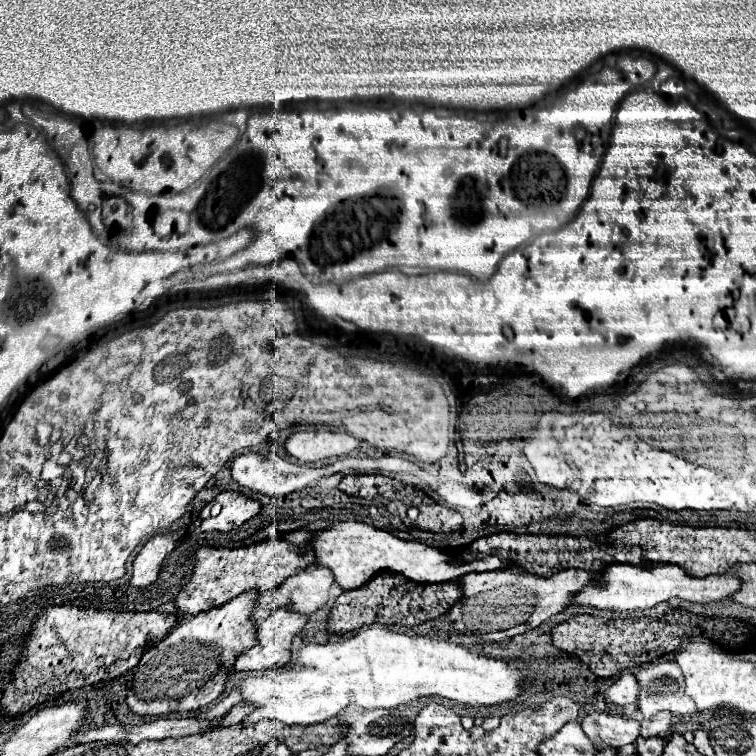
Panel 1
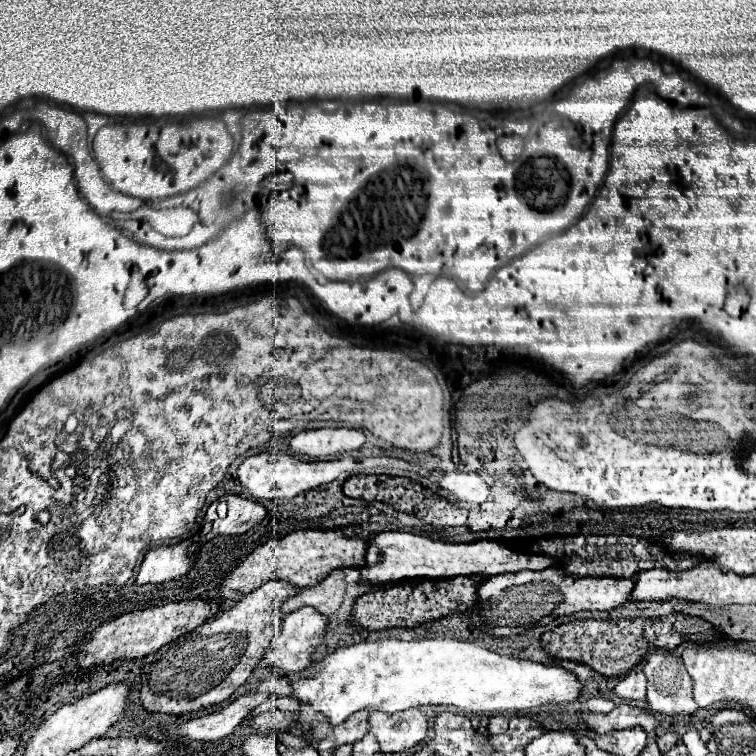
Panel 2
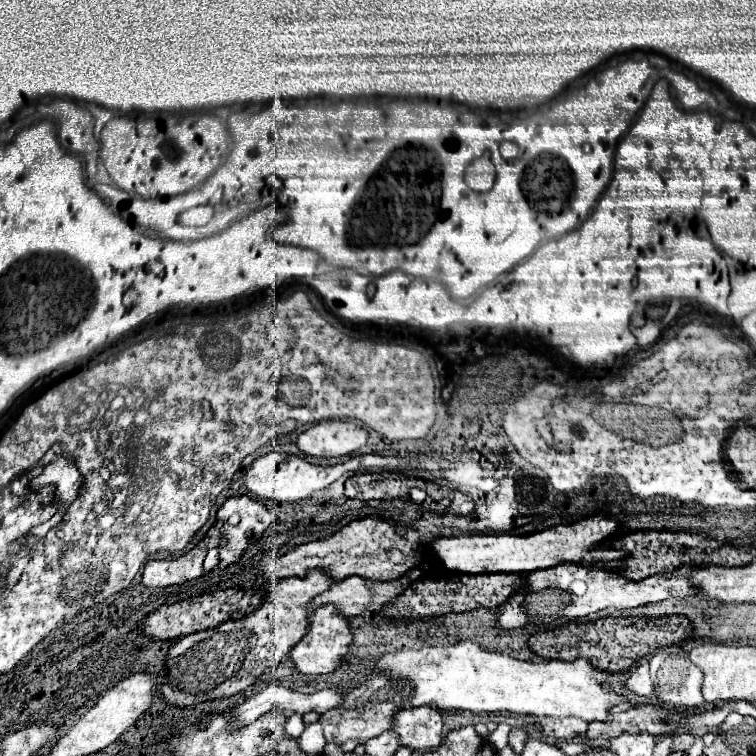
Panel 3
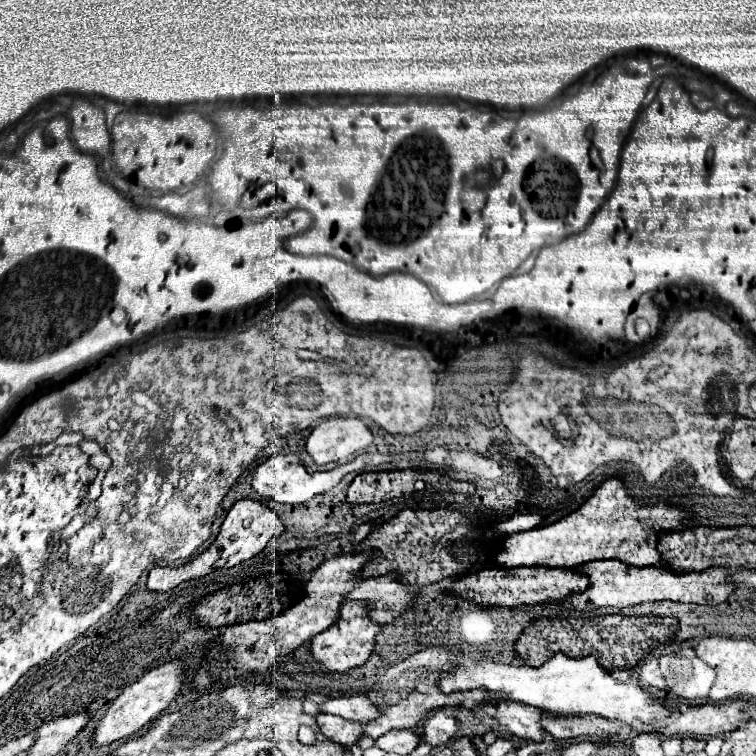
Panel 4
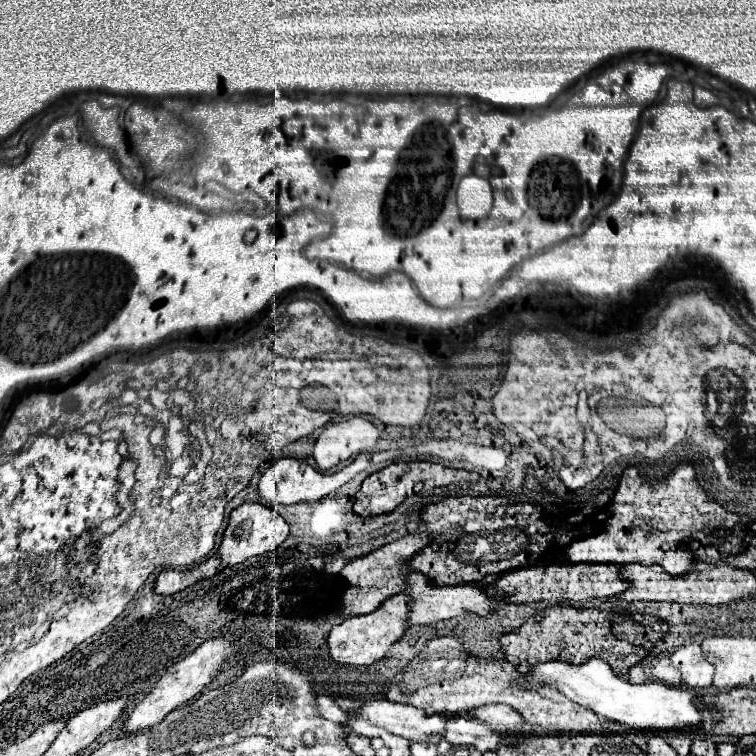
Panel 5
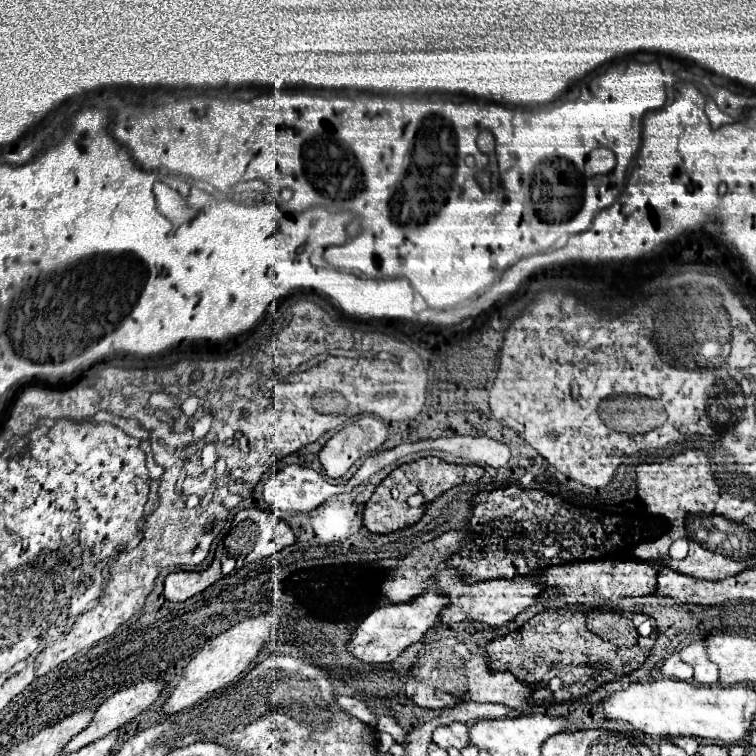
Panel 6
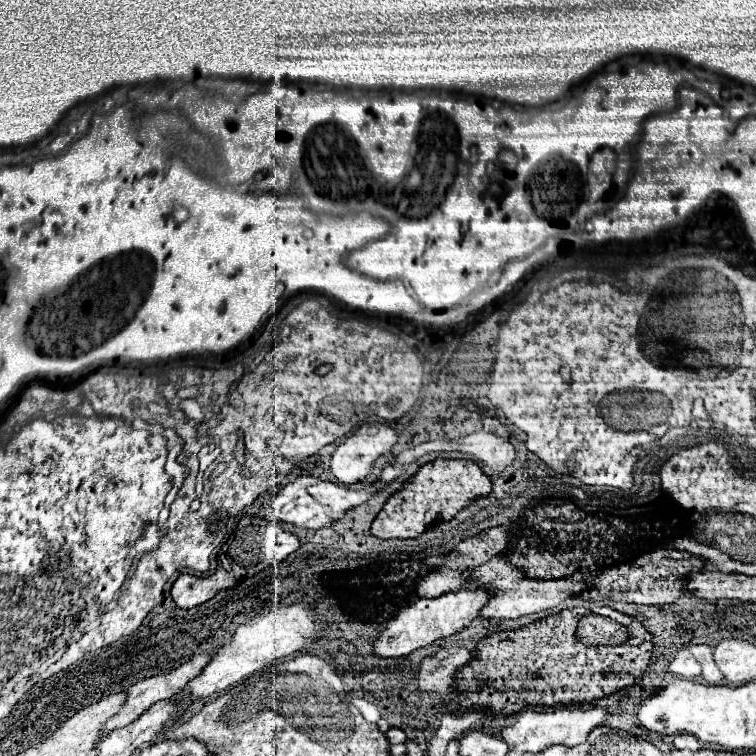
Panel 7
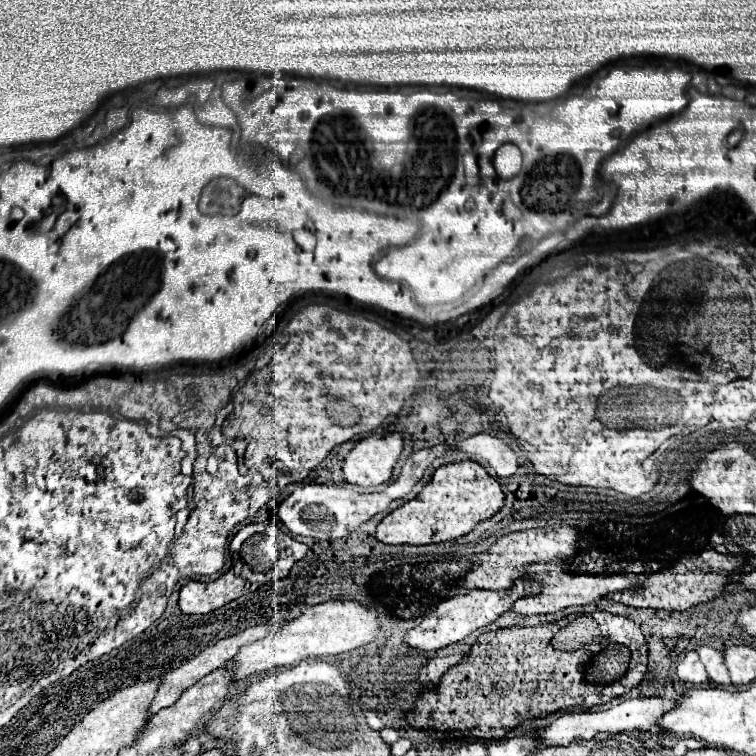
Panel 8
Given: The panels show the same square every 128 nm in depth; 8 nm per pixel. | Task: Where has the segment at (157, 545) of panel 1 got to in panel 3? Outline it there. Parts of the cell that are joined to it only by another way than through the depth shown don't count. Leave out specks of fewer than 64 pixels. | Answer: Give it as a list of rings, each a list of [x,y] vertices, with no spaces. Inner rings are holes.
[[[190,550],[178,558],[150,560],[142,572],[142,584],[148,588],[164,588],[170,584],[184,584],[192,578],[202,576],[202,552],[204,550],[200,550],[196,556],[196,550]]]

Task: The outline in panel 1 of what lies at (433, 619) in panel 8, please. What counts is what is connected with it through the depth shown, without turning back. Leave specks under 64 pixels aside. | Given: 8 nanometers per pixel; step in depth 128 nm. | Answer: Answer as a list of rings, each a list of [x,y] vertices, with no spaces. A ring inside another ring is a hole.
[[[274,610],[264,622],[256,624],[256,646],[244,650],[234,664],[234,670],[266,670],[284,666],[290,660],[292,638],[306,624],[304,614]]]

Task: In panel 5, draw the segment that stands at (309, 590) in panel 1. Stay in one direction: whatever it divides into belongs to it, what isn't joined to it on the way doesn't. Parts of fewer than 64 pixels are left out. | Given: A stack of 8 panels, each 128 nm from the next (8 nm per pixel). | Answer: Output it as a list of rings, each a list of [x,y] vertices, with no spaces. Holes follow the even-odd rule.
[[[410,572],[406,578],[408,588],[404,594],[408,596],[408,624],[430,624],[438,620],[446,620],[452,616],[462,616],[466,612],[474,612],[478,616],[486,616],[492,608],[500,604],[500,598],[488,598],[480,586],[472,584],[460,584],[460,586],[434,586],[428,582],[428,578],[420,572]]]

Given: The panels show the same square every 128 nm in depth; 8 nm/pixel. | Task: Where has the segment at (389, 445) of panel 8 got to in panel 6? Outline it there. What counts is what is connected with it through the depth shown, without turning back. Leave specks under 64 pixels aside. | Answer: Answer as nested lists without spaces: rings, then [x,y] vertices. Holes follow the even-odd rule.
[[[374,416],[358,418],[340,432],[336,432],[320,450],[318,458],[330,478],[338,478],[368,452],[374,452],[388,438],[384,422]]]

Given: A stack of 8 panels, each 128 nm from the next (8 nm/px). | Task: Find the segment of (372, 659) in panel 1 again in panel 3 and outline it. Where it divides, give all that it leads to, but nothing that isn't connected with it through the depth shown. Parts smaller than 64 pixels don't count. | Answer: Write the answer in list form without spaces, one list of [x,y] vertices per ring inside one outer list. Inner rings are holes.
[[[458,642],[452,646],[428,646],[418,650],[386,650],[378,654],[374,660],[370,660],[370,672],[356,676],[336,690],[340,694],[346,694],[366,682],[368,676],[374,674],[386,674],[396,682],[404,682],[412,686],[412,706],[434,706],[440,710],[456,708],[456,710],[470,710],[476,714],[490,714],[490,712],[512,712],[512,714],[530,714],[530,716],[552,716],[552,718],[566,718],[566,716],[578,716],[582,720],[610,720],[608,708],[618,702],[626,702],[628,698],[624,694],[614,694],[610,690],[604,690],[594,680],[594,668],[588,664],[588,660],[578,658],[572,664],[560,662],[560,660],[548,660],[548,662],[530,662],[530,660],[516,660],[512,656],[504,656],[498,652],[488,652],[480,648],[476,642]]]

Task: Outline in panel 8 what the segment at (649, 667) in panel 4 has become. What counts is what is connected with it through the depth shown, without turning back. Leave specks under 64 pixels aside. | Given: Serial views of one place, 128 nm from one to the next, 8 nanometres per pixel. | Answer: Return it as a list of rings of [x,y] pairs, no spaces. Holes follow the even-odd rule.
[[[694,650],[686,652],[682,656],[682,660],[678,662],[676,666],[676,676],[684,682],[690,682],[690,684],[700,684],[700,682],[708,682],[708,676],[706,676],[706,670],[700,662],[700,658],[696,656]]]

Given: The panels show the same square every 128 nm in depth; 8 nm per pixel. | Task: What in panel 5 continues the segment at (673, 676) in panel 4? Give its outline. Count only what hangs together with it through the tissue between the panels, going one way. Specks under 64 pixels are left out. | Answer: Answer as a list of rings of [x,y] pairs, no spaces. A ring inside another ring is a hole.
[[[688,644],[678,648],[670,656],[670,660],[672,660],[672,666],[682,672],[682,684],[686,688],[700,692],[712,686],[714,668],[712,664],[708,664],[708,660],[704,660],[698,644]]]

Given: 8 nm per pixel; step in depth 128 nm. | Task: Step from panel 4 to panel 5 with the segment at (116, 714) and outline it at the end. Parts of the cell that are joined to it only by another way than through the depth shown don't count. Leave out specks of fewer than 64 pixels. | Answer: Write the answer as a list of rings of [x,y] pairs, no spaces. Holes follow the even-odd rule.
[[[214,638],[214,640],[206,640],[202,646],[198,646],[190,656],[182,658],[180,662],[176,662],[172,668],[168,668],[150,688],[150,692],[136,702],[134,710],[122,720],[122,730],[128,734],[136,734],[140,730],[148,730],[154,724],[162,722],[164,716],[168,712],[172,712],[174,708],[178,708],[180,704],[188,702],[190,698],[194,698],[200,690],[204,690],[214,676],[218,674],[218,668],[222,666],[224,658],[232,654],[232,638]]]

